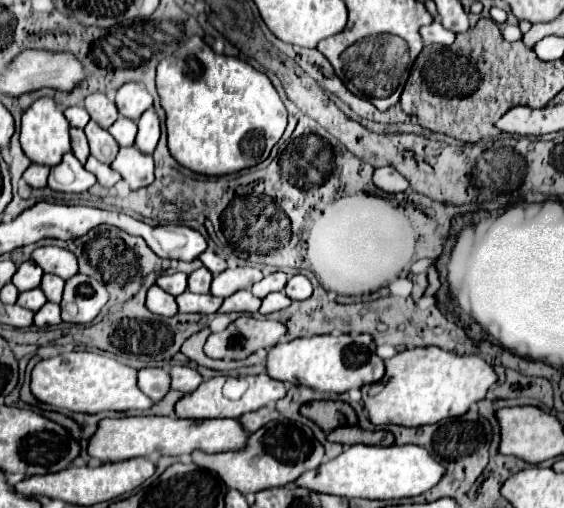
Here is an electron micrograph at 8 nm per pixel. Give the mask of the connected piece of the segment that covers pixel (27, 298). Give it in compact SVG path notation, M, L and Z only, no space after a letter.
M36 287L36 289L30 289L30 291L24 291L24 293L20 293L18 295L18 305L22 305L22 307L28 307L28 309L32 309L34 313L46 303L48 299L46 299L46 295L44 295L44 291L40 289L40 287Z

